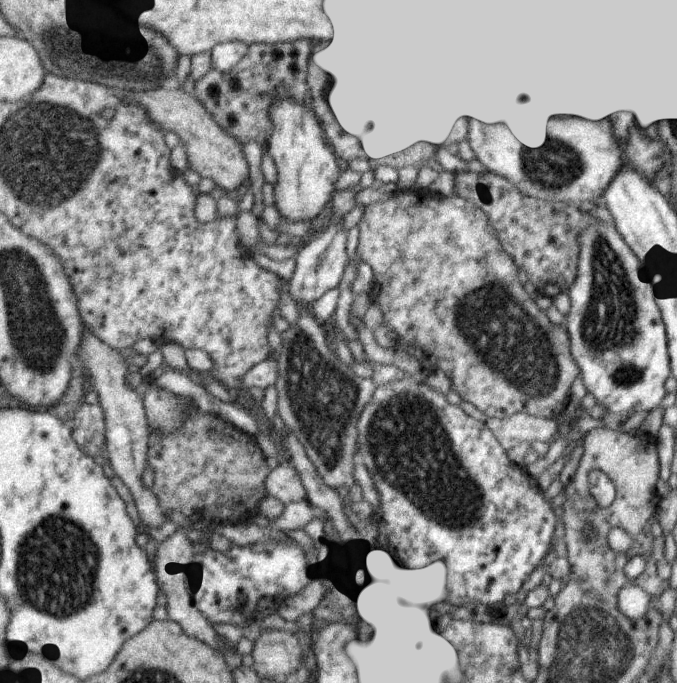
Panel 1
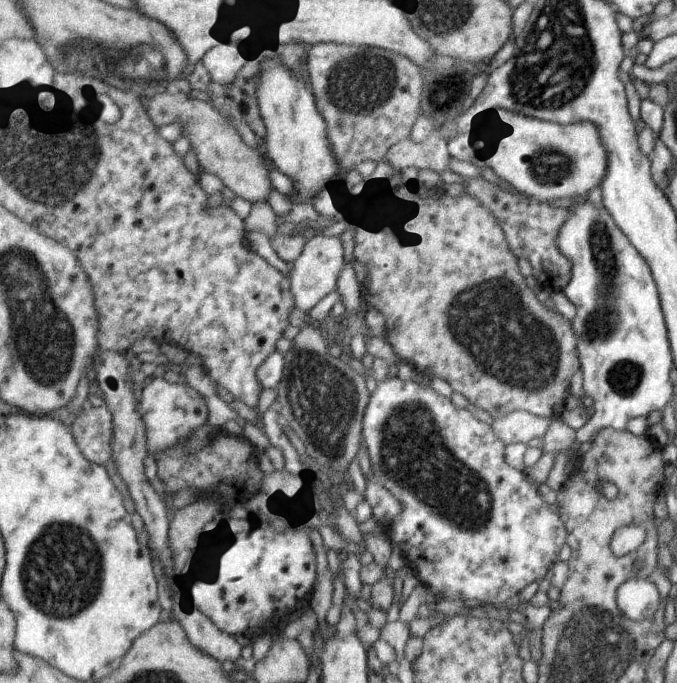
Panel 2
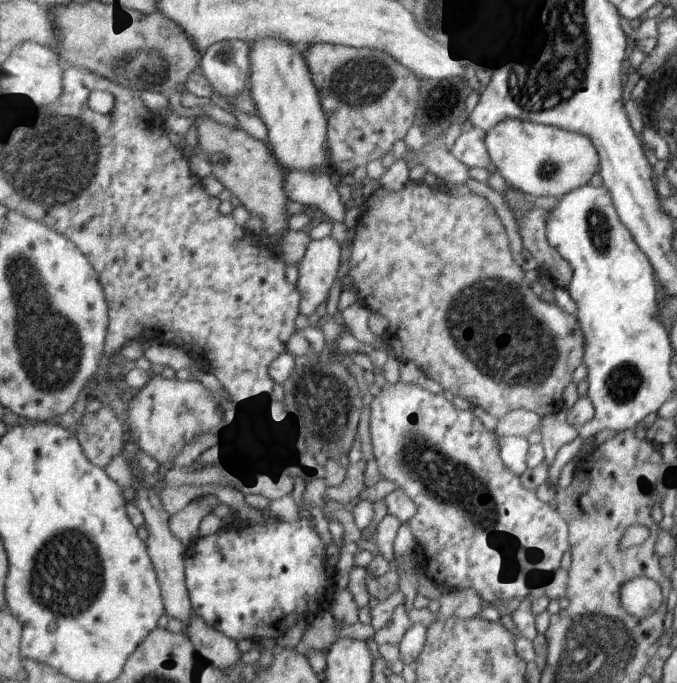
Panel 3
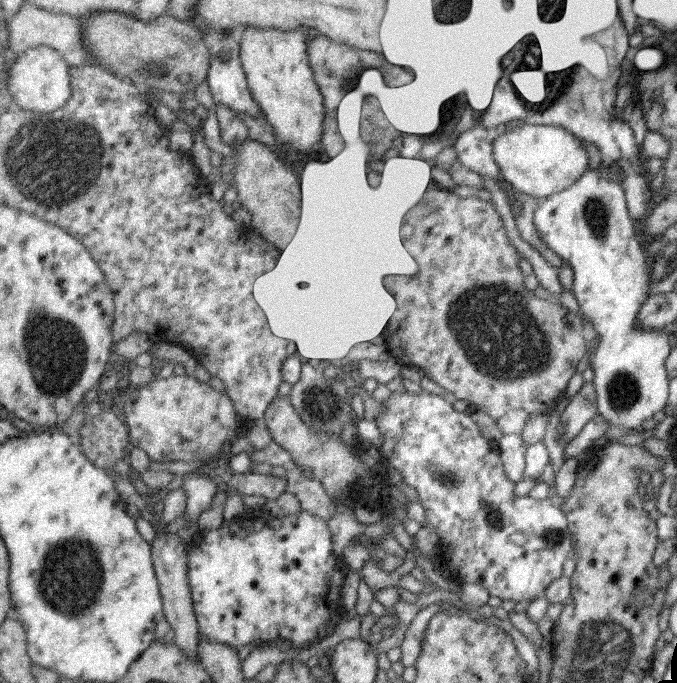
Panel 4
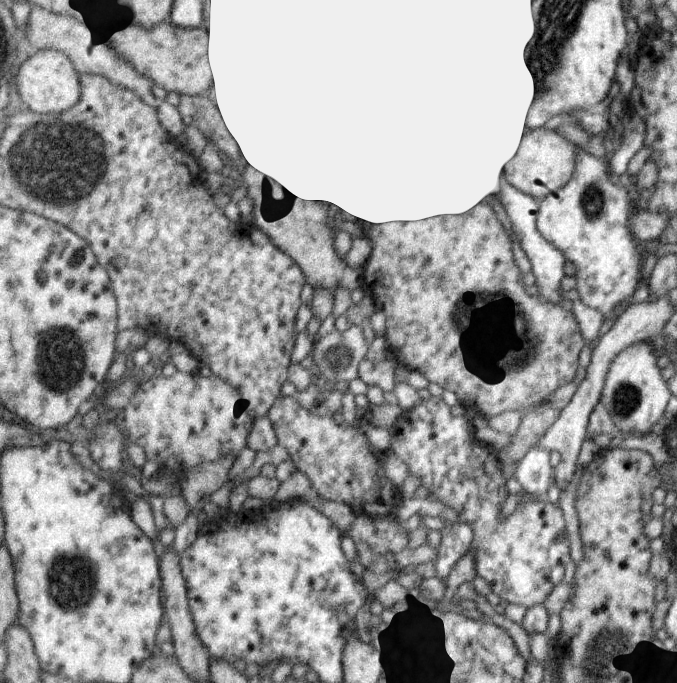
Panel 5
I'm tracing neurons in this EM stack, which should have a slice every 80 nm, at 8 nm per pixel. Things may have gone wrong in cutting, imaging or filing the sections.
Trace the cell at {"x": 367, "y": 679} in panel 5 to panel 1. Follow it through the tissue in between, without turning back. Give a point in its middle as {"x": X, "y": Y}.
{"x": 339, "y": 671}

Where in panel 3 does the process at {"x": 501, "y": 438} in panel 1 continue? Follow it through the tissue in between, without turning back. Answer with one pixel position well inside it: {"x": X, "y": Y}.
{"x": 521, "y": 423}

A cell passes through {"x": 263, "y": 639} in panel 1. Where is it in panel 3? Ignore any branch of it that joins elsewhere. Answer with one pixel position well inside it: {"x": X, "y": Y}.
{"x": 290, "y": 675}

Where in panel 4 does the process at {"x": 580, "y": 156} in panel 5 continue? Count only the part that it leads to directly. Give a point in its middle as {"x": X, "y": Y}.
{"x": 587, "y": 225}

